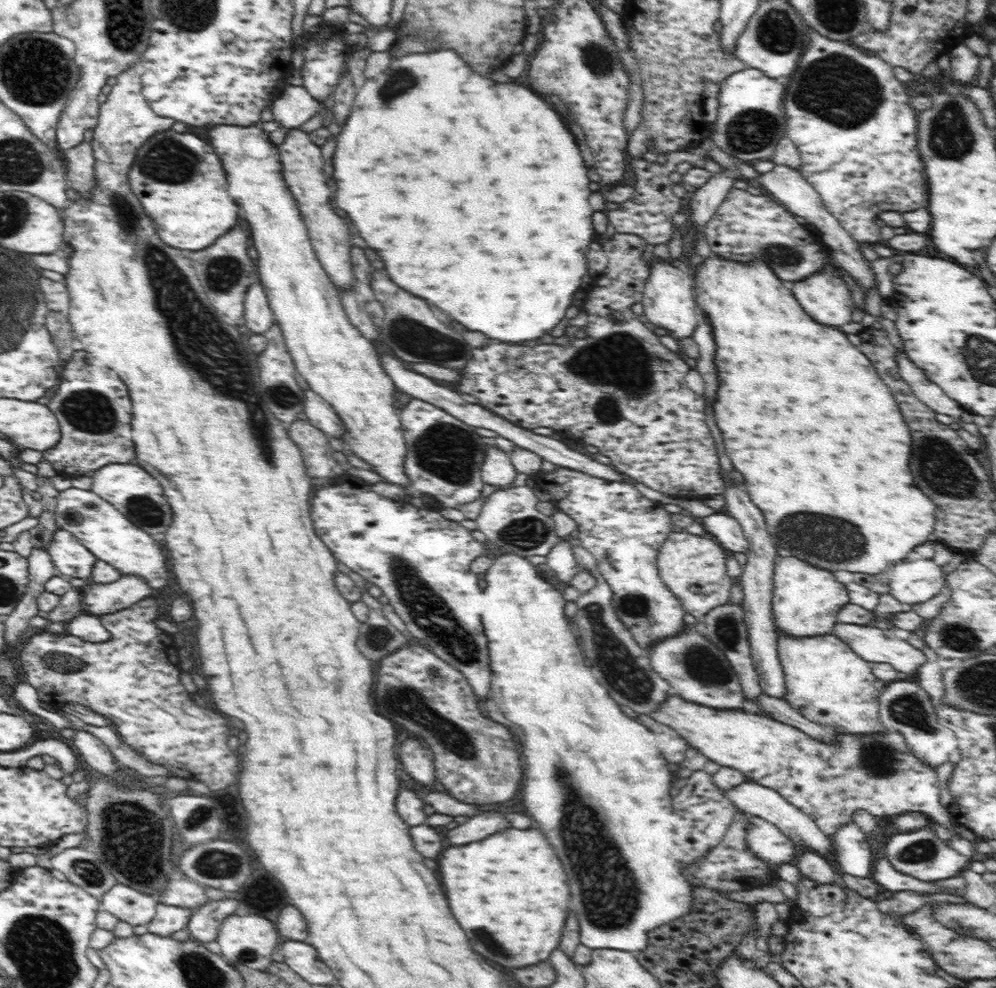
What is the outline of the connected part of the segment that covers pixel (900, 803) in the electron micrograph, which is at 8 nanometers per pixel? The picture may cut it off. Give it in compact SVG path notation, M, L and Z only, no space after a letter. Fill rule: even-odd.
M670 694L655 710L648 714L656 722L669 726L681 736L689 747L696 748L708 760L722 766L738 769L756 784L772 788L790 804L805 812L828 836L832 836L844 823L852 823L856 810L866 810L874 816L890 816L921 812L944 826L954 823L948 807L940 803L940 781L936 768L930 768L911 754L905 738L897 730L884 734L842 734L836 732L836 742L826 744L812 740L801 730L771 717L756 713L751 707L743 710L720 710L703 704L688 702L677 694Z

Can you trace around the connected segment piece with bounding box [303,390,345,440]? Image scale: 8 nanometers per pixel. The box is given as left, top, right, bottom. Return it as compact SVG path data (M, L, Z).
M312 390L304 391L303 412L310 424L324 431L326 436L332 436L343 440L345 426L342 425L340 417L336 415L334 408L326 400L323 400Z

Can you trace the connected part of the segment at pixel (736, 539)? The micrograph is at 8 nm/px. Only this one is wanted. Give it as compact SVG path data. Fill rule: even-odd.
M715 512L711 516L698 519L698 521L706 529L707 535L711 535L727 552L733 554L748 551L748 541L742 527L738 521L732 519L725 512Z

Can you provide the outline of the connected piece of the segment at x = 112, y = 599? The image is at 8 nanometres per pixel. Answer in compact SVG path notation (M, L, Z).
M122 576L112 584L94 583L82 590L82 610L90 614L108 614L128 608L138 600L150 596L148 582L140 576Z

